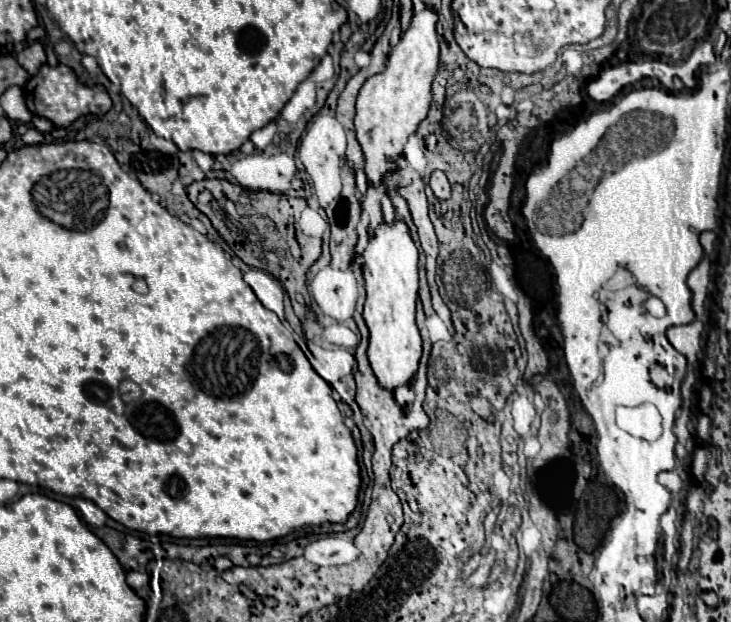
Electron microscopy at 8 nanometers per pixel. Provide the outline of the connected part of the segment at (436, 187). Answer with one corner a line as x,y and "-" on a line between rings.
432,171
430,175
430,187
438,199
448,199
450,197
450,183
442,171

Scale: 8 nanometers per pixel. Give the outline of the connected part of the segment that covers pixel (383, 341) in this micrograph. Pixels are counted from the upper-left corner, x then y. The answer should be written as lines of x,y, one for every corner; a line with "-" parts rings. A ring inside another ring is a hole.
394,221
392,225
382,223
364,251
364,261
364,321
370,331
368,359
378,385
394,391
402,385
412,385
422,357
422,339
416,325
418,249
410,239
408,227
398,221

